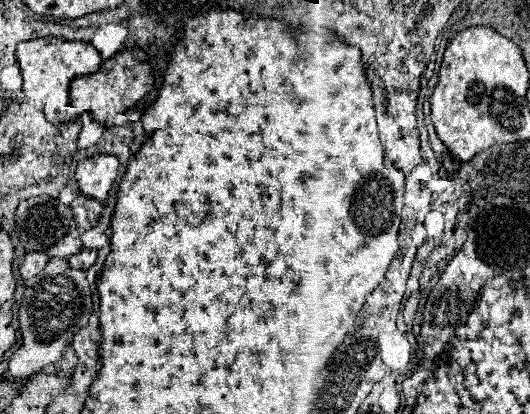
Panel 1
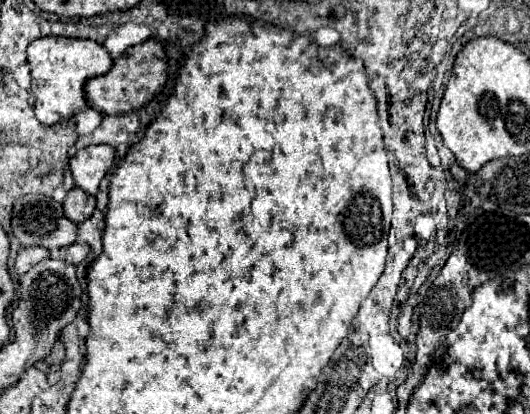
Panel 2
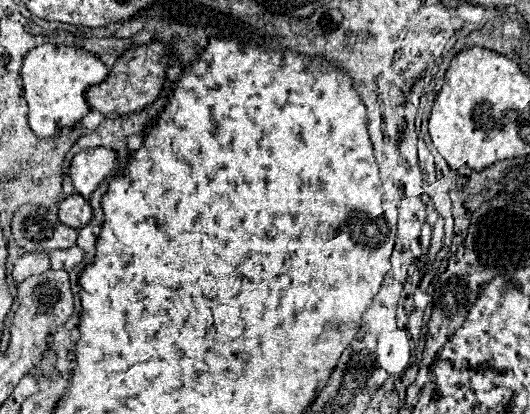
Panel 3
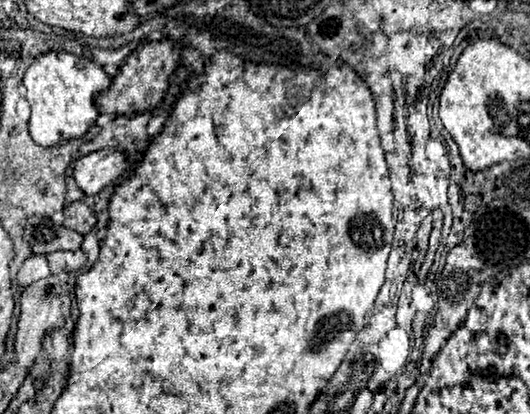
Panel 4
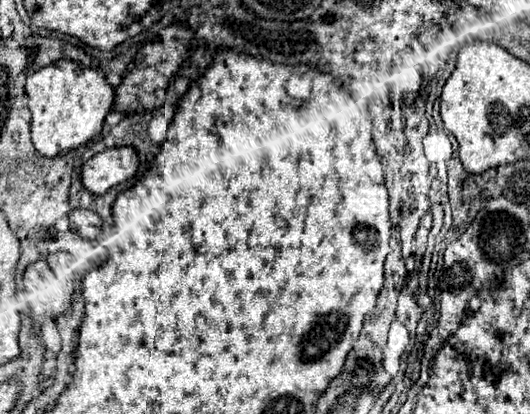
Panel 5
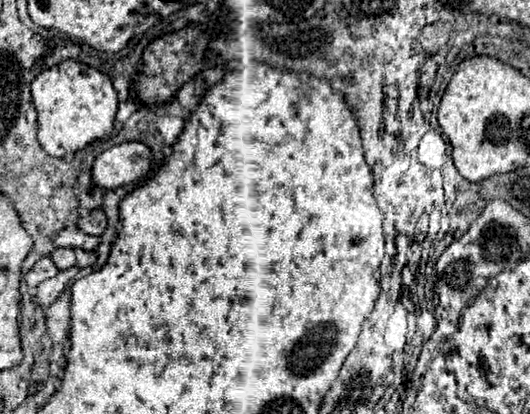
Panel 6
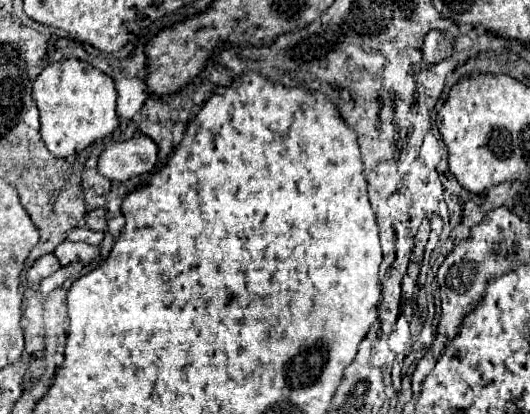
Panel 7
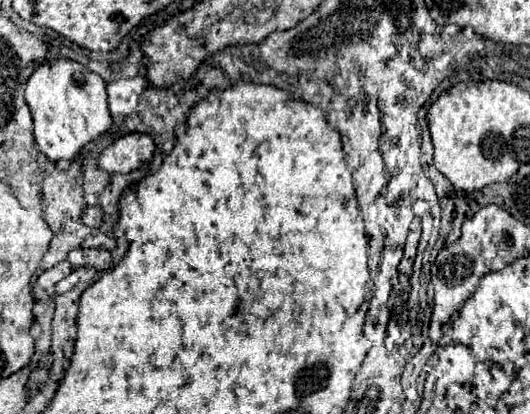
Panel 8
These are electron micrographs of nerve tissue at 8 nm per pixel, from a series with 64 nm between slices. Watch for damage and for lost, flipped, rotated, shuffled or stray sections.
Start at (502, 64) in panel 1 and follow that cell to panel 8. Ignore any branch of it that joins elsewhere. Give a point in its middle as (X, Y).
(484, 133)

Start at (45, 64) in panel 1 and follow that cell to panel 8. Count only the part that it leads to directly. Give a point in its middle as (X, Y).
(69, 104)

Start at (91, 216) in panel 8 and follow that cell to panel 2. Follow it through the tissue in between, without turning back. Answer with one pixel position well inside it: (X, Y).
(78, 207)

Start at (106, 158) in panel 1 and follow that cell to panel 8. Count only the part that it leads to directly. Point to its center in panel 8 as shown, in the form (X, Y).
(133, 150)

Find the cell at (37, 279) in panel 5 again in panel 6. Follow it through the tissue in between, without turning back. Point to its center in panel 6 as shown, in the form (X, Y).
(46, 269)

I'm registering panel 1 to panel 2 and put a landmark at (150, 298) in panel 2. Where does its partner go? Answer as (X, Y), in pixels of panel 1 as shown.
(159, 305)

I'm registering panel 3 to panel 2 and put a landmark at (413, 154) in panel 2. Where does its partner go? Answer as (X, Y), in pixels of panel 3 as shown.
(407, 159)

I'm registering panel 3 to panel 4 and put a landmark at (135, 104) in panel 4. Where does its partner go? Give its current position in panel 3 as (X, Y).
(135, 101)

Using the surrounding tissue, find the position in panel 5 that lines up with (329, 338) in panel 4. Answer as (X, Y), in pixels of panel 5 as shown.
(328, 337)

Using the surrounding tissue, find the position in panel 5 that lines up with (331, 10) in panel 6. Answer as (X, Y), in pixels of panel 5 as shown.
(327, 12)

